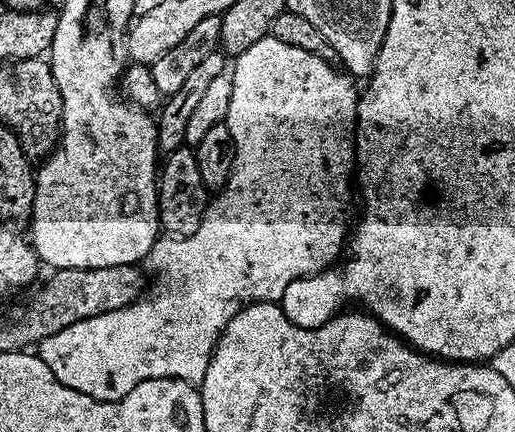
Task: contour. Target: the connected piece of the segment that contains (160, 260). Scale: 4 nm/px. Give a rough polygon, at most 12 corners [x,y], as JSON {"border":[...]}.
{"border":[[271,34],[235,162],[140,300],[41,341],[96,400],[200,385],[246,304],[342,259],[359,88]]}

